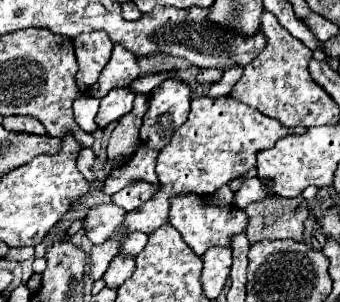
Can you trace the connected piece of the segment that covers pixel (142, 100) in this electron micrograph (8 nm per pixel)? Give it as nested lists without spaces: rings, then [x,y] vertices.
[[[138,93],[134,99],[134,107],[130,113],[126,113],[118,125],[112,131],[112,137],[108,141],[108,161],[112,163],[124,163],[124,159],[132,157],[136,149],[140,147],[138,129],[142,125],[142,117],[148,111],[148,95]]]

